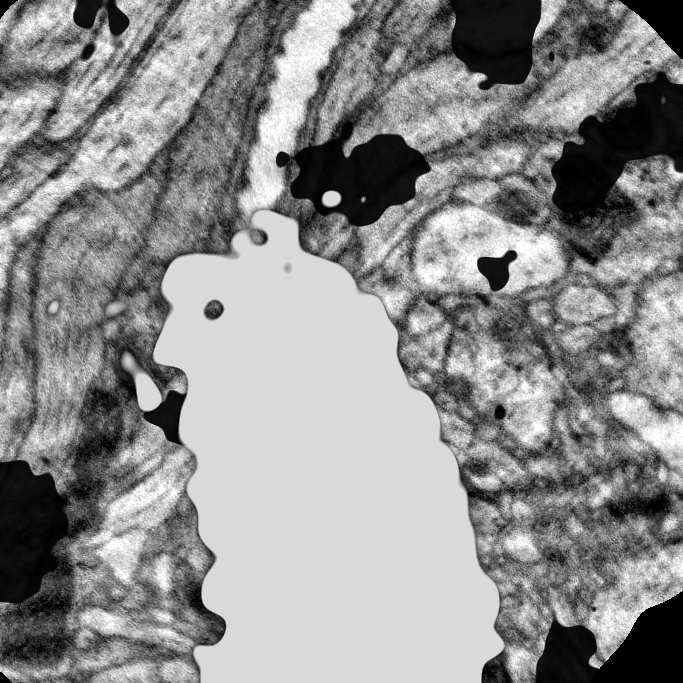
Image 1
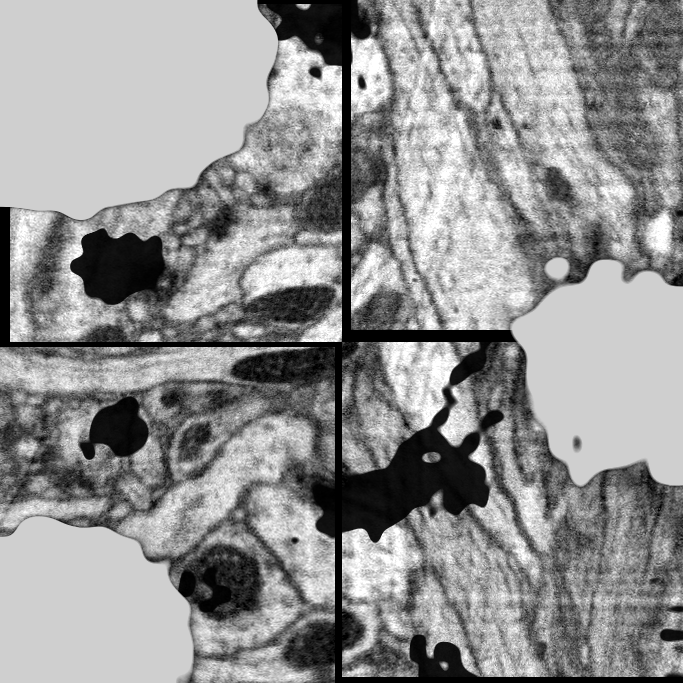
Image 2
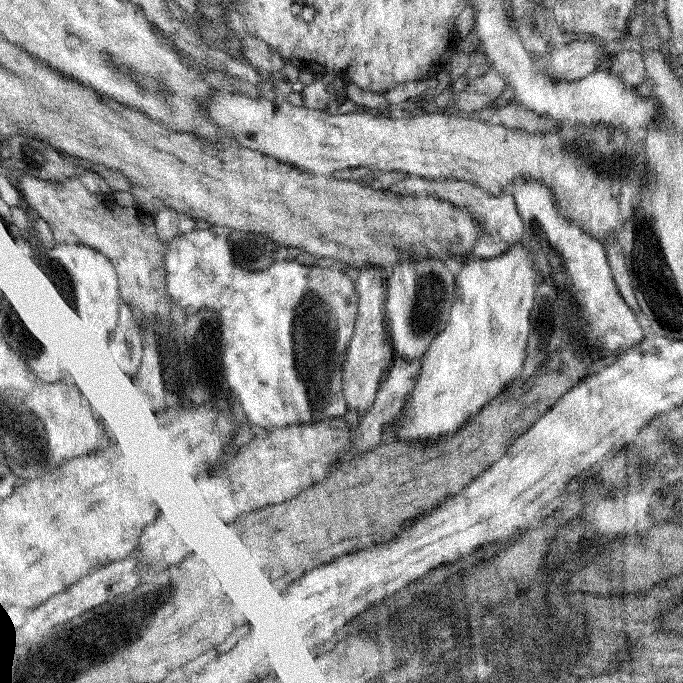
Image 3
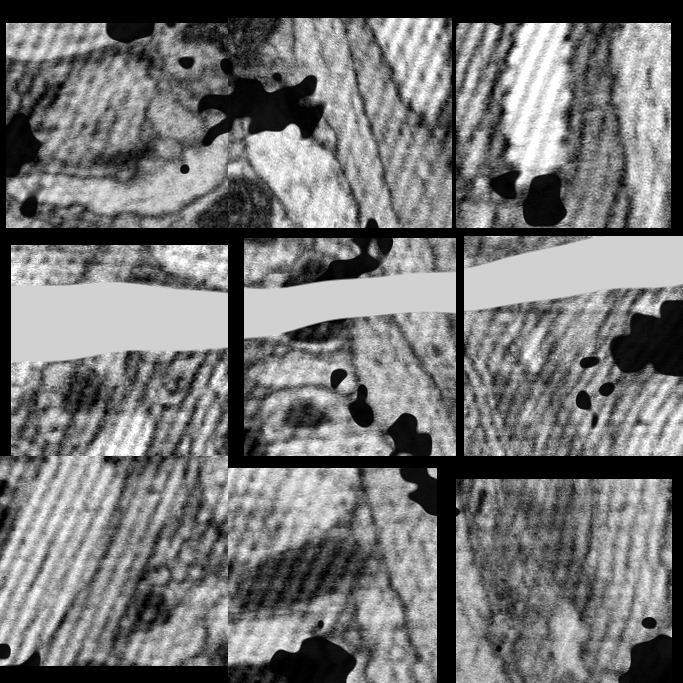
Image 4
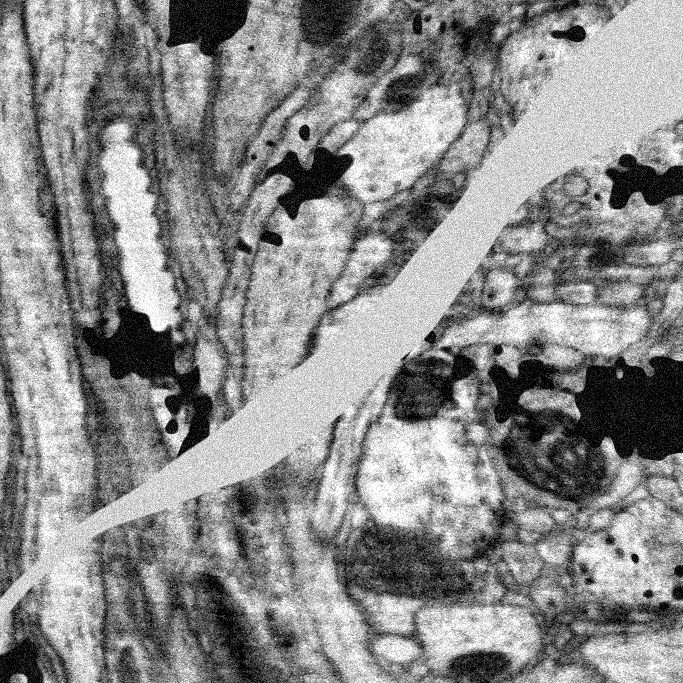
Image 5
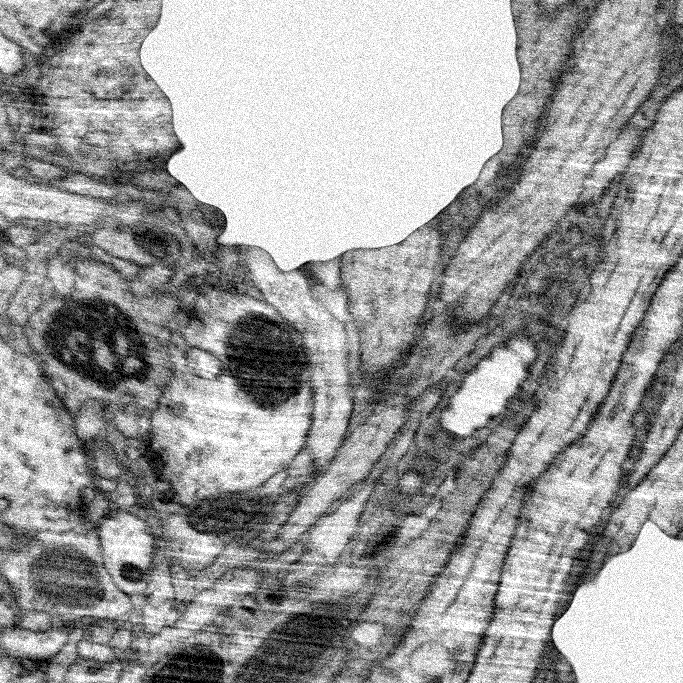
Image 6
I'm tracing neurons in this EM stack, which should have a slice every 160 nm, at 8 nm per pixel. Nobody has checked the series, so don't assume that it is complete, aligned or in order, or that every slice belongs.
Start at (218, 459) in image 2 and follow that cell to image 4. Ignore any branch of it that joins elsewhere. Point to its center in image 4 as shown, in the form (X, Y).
(157, 189)

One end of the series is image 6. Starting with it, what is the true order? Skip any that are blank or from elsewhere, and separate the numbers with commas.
6, 5, 1, 4, 2, 3

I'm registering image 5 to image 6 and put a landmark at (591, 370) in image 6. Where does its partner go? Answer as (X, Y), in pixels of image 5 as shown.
(77, 270)

